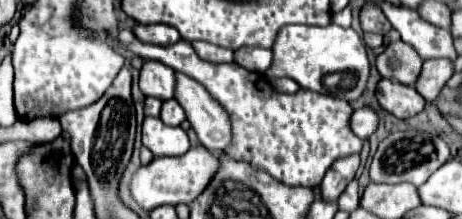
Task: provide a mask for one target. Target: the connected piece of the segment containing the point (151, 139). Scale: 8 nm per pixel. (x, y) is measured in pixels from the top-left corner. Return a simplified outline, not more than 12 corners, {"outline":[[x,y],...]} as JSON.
{"outline":[[153,116],[143,122],[143,144],[155,156],[189,150],[187,132]]}

